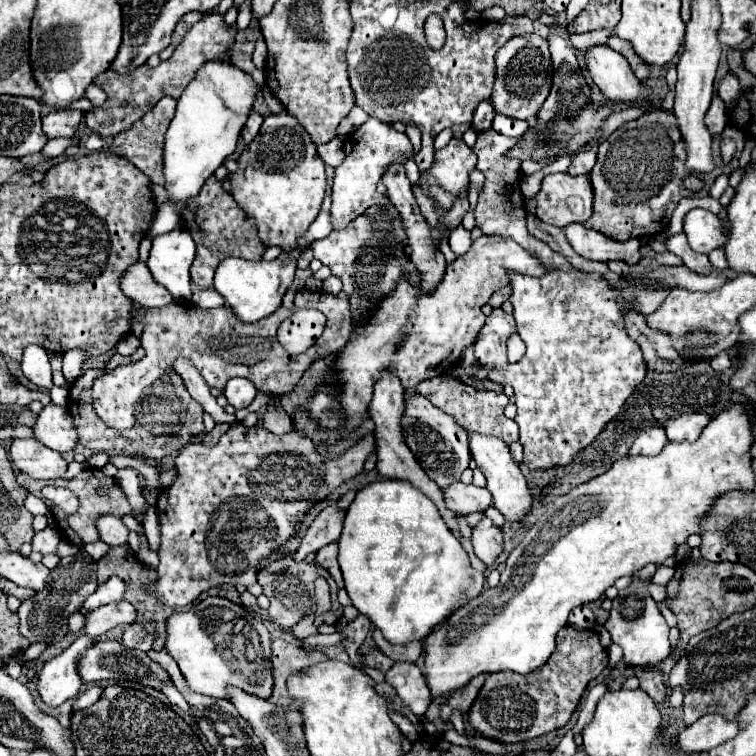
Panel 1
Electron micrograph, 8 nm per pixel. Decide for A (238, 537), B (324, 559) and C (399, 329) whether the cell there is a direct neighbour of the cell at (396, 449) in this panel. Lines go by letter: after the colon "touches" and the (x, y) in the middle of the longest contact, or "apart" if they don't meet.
A: touches (375, 443)
B: apart
C: touches (378, 380)

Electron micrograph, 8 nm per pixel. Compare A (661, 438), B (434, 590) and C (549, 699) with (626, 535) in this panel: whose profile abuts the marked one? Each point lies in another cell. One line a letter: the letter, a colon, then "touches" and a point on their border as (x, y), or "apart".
A: touches (649, 455)
B: touches (439, 624)
C: touches (539, 665)

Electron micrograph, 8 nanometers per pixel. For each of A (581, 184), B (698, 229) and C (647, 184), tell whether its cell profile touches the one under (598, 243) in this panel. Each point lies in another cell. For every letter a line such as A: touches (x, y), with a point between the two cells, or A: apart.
A: touches (573, 223)
B: apart
C: touches (607, 235)

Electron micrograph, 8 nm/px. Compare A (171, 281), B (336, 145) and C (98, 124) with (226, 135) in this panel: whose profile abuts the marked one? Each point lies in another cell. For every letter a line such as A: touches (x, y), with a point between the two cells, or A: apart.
A: touches (166, 232)
B: apart
C: touches (198, 70)

